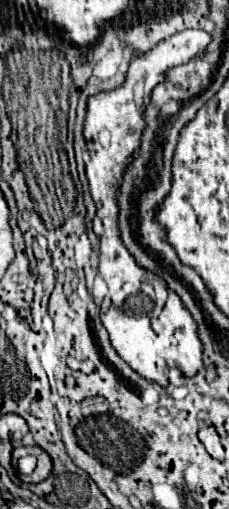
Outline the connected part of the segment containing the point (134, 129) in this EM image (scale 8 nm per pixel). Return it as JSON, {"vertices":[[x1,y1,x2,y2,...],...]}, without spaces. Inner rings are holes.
{"vertices":[[186,29,172,35,166,41,160,41,156,47,134,53,126,81,112,89,100,91,88,97,86,119,84,119,84,137,86,145,92,151,90,161,86,163,86,179,90,195,96,203,96,217,92,229,100,239,100,263,98,273,108,285,108,295,102,301,100,319,110,335,110,343,116,353,144,379,156,381,162,387,168,387,168,371,172,367,180,369,184,377,194,377,202,367,202,343,196,335,196,323,186,307,180,303,180,297,174,291,168,291,164,305,156,307,154,287,148,281,148,271,136,267,136,261,120,243,118,233,118,185,126,163,132,161,132,155,138,151,140,135,144,129,142,113,149,103,154,85,164,79,164,73,170,67,182,65,202,53,210,43,210,35,202,29]]}

